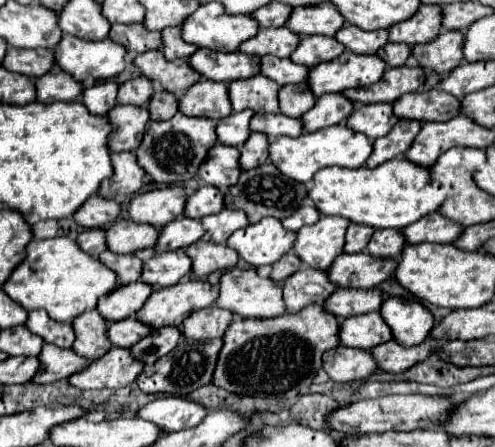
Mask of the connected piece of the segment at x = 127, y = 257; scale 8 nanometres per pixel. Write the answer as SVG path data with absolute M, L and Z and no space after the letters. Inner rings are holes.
M107 250L99 256L99 260L103 264L107 264L107 268L117 272L119 284L131 284L131 282L137 282L141 278L143 262L135 254L115 254L115 252Z

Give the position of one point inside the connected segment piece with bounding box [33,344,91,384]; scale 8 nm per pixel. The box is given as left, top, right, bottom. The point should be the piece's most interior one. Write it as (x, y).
(56, 363)

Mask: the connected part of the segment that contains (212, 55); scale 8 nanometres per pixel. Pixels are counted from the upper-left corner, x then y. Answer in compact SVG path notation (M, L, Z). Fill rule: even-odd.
M199 48L187 60L193 70L197 70L207 80L219 78L221 82L251 78L259 74L259 58L243 52L211 52L209 48Z

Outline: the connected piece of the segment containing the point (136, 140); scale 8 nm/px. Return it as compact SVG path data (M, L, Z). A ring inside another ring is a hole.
M119 104L109 112L109 120L115 126L109 148L113 152L137 150L143 134L147 132L147 124L151 120L147 108L143 106L125 106Z

